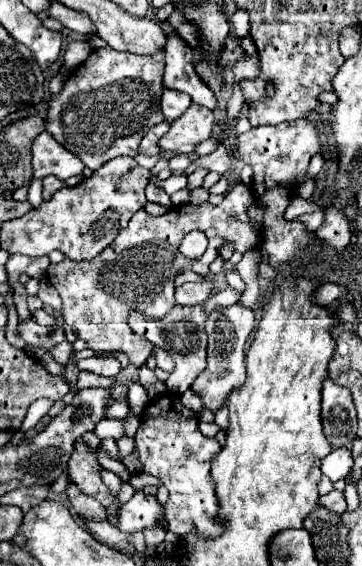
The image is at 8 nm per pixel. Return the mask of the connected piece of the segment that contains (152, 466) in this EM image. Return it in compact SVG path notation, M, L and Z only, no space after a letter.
M165 394L153 402L155 404L149 404L141 416L135 446L139 450L139 460L143 462L143 472L157 476L169 490L169 500L165 504L167 530L177 536L187 536L195 530L197 536L217 538L223 530L219 522L219 500L211 480L211 462L213 456L221 452L221 446L215 438L205 438L199 432L195 412L181 406L177 394Z

